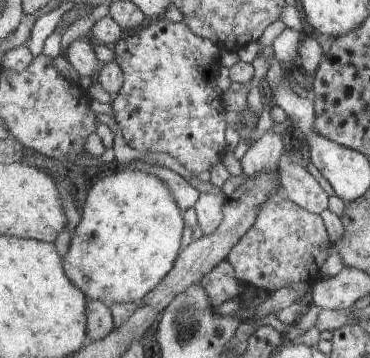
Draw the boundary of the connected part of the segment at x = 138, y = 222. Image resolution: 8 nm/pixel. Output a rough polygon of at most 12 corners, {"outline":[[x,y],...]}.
{"outline":[[120,166],[88,192],[64,258],[107,306],[136,303],[181,252],[171,188]]}

